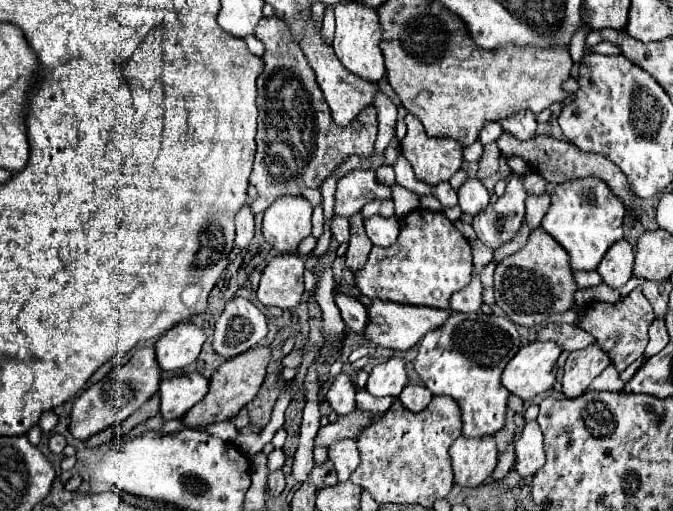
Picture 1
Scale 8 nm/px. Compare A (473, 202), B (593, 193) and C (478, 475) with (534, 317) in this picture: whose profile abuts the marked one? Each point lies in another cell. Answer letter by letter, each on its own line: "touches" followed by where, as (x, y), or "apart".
A: apart
B: touches (559, 245)
C: apart

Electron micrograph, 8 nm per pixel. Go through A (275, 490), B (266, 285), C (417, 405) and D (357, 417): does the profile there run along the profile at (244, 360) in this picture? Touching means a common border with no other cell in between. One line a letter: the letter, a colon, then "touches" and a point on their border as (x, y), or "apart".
A: apart
B: apart
C: apart
D: apart

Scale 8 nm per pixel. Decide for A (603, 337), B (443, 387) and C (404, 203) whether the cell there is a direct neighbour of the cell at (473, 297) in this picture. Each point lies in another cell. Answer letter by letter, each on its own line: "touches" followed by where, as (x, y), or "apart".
A: apart
B: touches (466, 312)
C: apart

